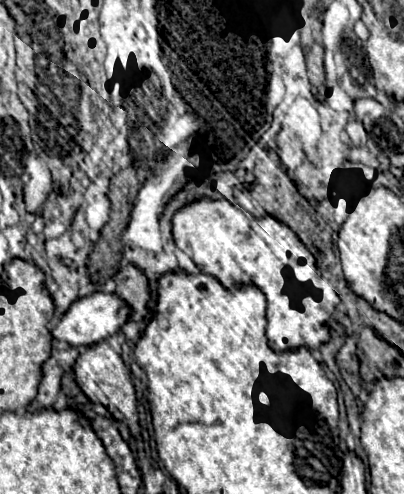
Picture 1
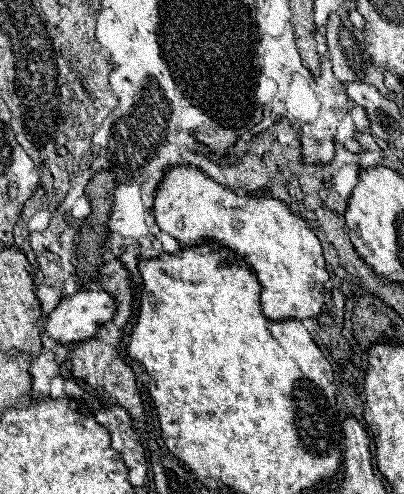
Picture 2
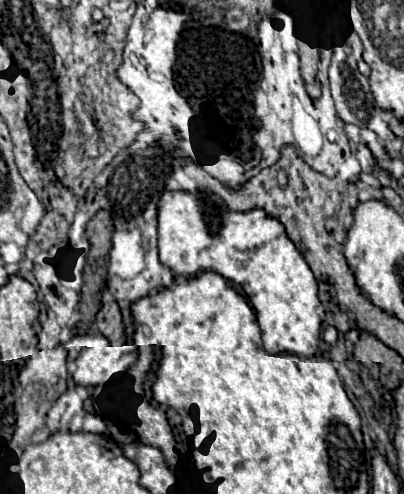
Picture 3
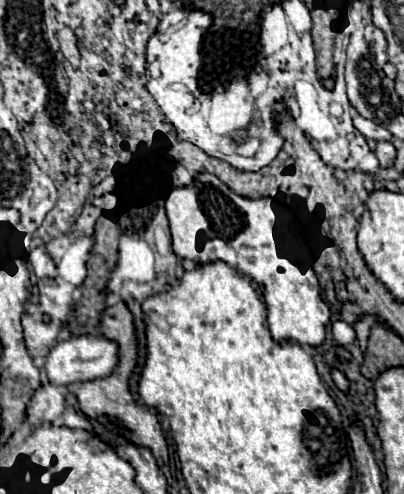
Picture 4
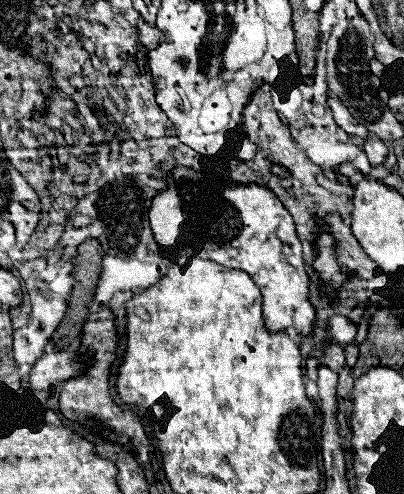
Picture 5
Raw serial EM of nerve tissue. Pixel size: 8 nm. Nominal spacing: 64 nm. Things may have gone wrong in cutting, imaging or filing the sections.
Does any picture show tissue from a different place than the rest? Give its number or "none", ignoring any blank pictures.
none

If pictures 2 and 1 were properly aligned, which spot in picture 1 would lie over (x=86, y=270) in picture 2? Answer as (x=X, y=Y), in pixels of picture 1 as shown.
(x=94, y=277)

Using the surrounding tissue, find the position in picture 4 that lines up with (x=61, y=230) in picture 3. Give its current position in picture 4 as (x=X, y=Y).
(x=72, y=221)

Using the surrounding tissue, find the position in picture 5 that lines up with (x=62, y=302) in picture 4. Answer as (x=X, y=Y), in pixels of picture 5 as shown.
(x=56, y=312)

